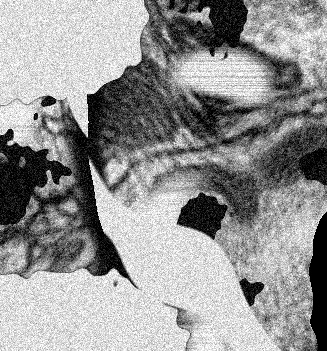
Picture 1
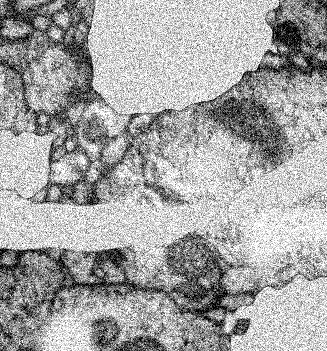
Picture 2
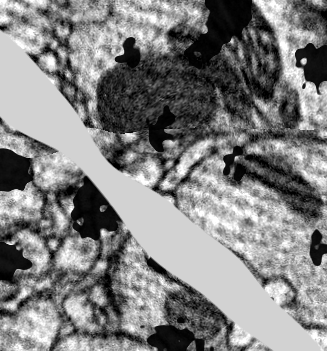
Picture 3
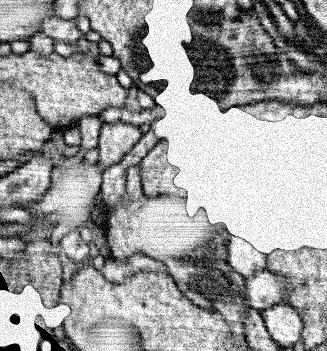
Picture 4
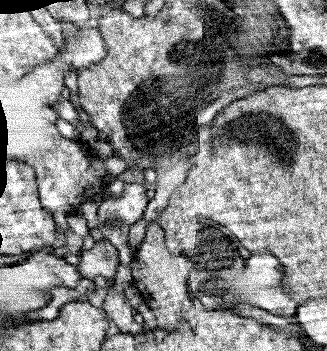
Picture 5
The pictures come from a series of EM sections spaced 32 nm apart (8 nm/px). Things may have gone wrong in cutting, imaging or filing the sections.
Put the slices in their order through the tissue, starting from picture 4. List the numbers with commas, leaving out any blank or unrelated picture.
4, 1, 3, 5, 2

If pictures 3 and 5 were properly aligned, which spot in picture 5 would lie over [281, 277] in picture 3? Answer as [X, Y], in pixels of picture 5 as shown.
[267, 249]

